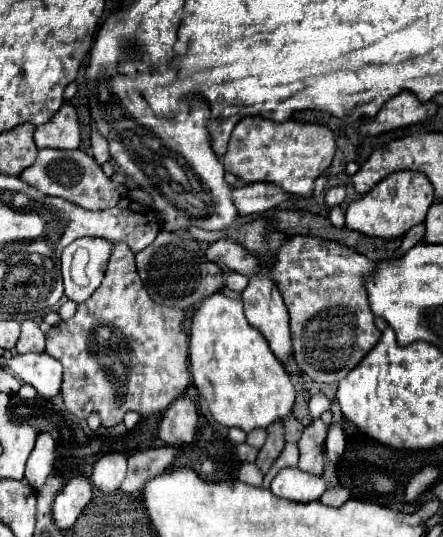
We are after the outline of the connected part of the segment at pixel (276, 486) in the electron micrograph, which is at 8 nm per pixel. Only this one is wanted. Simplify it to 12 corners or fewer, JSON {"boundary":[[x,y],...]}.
{"boundary":[[284,468],[270,490],[284,500],[312,502],[324,494],[320,476]]}

